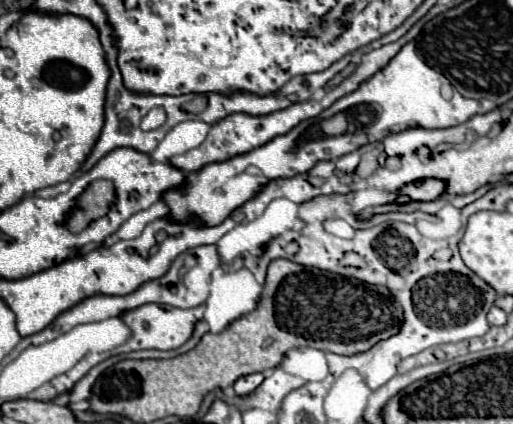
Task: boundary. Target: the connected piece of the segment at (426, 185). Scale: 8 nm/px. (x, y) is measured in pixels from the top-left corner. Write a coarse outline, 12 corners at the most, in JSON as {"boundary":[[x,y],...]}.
{"boundary":[[419,180],[399,190],[397,202],[437,200],[445,182]]}

